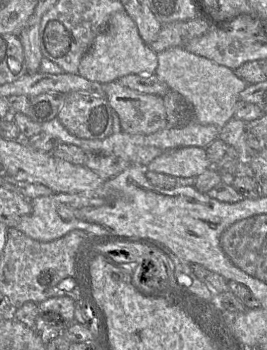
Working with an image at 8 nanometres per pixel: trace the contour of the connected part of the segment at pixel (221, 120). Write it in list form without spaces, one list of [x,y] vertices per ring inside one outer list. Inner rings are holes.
[[[183,47],[159,52],[157,59],[155,75],[188,103],[188,119],[185,123],[198,122],[202,125],[214,125],[220,130],[233,118],[239,95],[247,86],[244,80],[235,75],[234,70],[188,52]]]

